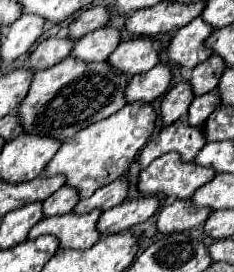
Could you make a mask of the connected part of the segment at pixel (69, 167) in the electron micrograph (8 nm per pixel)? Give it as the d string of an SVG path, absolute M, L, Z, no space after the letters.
M129 103L121 111L107 117L105 121L93 123L81 129L81 133L77 133L73 139L65 141L57 155L47 163L43 175L45 177L65 175L65 185L77 189L79 199L87 199L103 183L111 183L127 171L137 151L143 149L143 145L147 143L147 137L151 135L153 127L155 127L153 107L149 103Z

